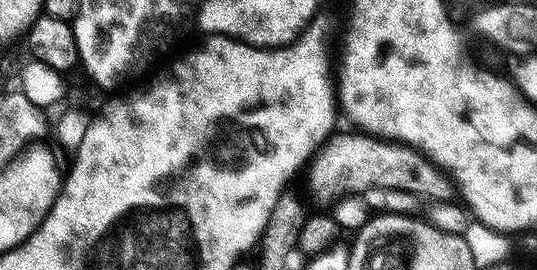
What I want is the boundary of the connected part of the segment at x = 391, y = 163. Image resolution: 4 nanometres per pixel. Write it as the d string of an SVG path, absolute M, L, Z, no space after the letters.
M334 132L313 154L308 173L310 172L309 185L315 196L337 199L345 194L364 192L366 189L387 188L409 192L417 199L426 197L429 203L454 200L455 186L452 177L438 165L434 165L424 153L392 139L378 139L373 135L357 133Z

